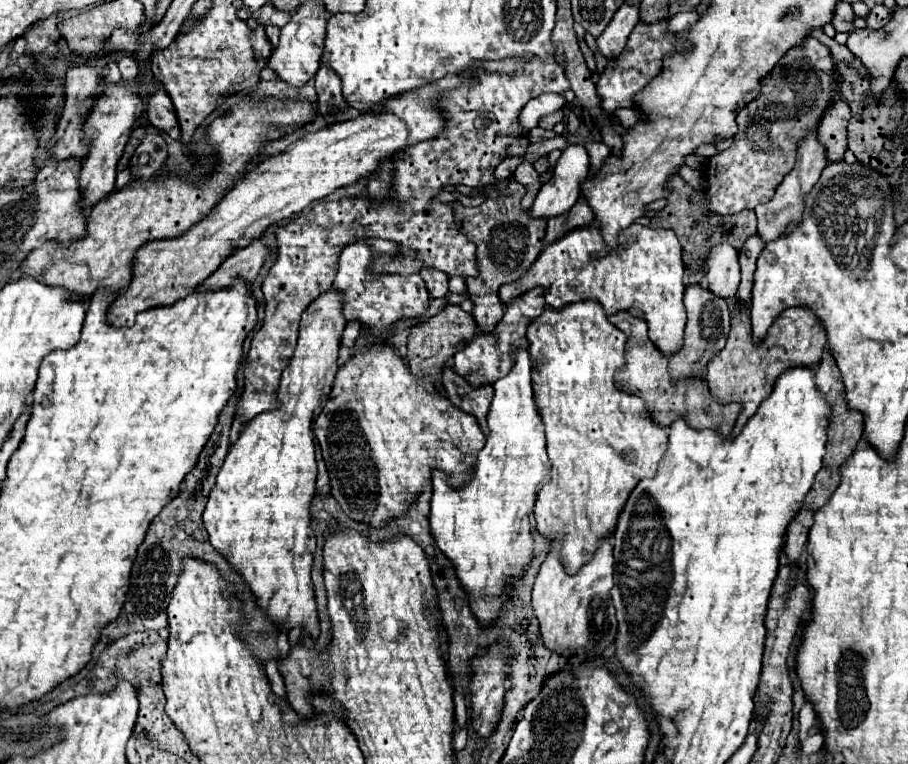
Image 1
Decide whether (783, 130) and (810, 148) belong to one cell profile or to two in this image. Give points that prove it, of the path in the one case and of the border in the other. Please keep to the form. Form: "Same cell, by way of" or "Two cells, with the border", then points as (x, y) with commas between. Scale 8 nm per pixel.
Two cells, with the border (755, 207), (765, 204), (773, 198), (777, 187), (795, 166), (801, 141), (805, 140), (806, 134), (817, 130)

